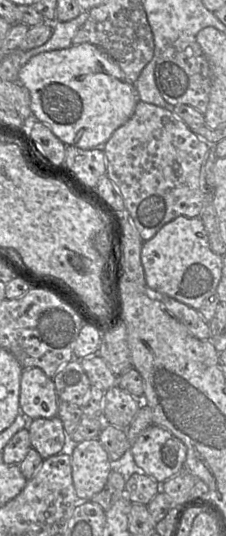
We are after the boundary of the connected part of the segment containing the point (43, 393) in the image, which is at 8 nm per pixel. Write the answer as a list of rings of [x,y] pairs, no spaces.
[[[23,368],[19,393],[21,414],[29,419],[56,417],[59,401],[52,378],[39,368]]]

